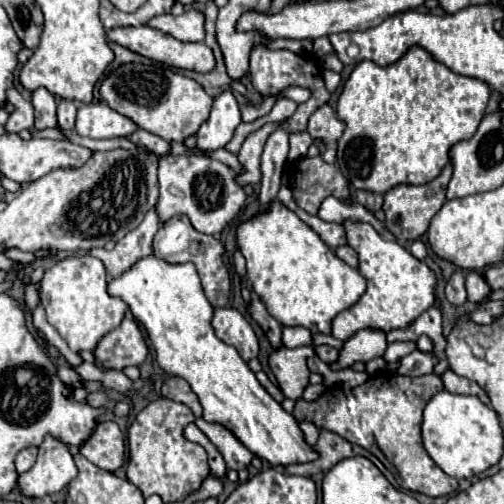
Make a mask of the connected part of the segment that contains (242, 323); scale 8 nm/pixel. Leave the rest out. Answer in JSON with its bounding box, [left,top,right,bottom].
[213,307,259,361]

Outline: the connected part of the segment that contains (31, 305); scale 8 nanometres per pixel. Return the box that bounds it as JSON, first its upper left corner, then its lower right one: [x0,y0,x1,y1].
[25,285,39,311]

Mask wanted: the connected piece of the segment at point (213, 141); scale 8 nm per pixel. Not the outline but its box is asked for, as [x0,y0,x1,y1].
[197,91,239,153]

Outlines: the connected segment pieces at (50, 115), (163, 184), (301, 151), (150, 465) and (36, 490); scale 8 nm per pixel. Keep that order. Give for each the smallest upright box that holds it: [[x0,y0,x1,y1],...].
[[33,87,57,131],[155,155,245,233],[289,131,313,161],[127,397,209,503],[17,437,77,499]]

